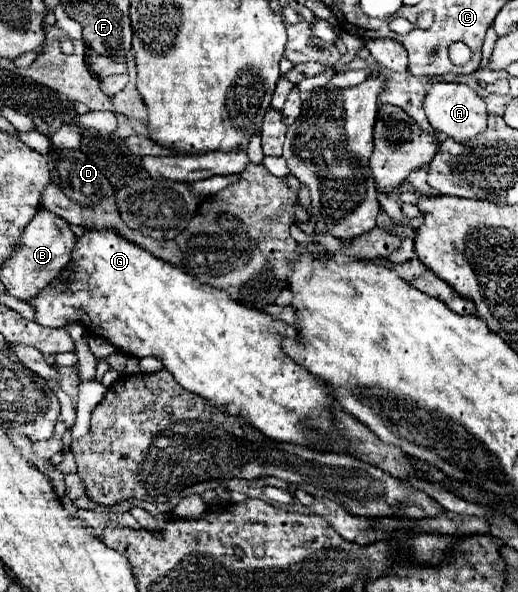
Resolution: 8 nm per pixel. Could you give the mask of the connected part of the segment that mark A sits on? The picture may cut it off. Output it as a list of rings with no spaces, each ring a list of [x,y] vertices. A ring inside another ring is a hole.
[[[435,81],[435,83],[427,85],[423,109],[425,109],[425,115],[431,123],[431,127],[445,137],[453,137],[455,141],[469,141],[487,129],[485,101],[475,93],[475,89],[471,89],[469,85],[463,85],[463,83]]]

